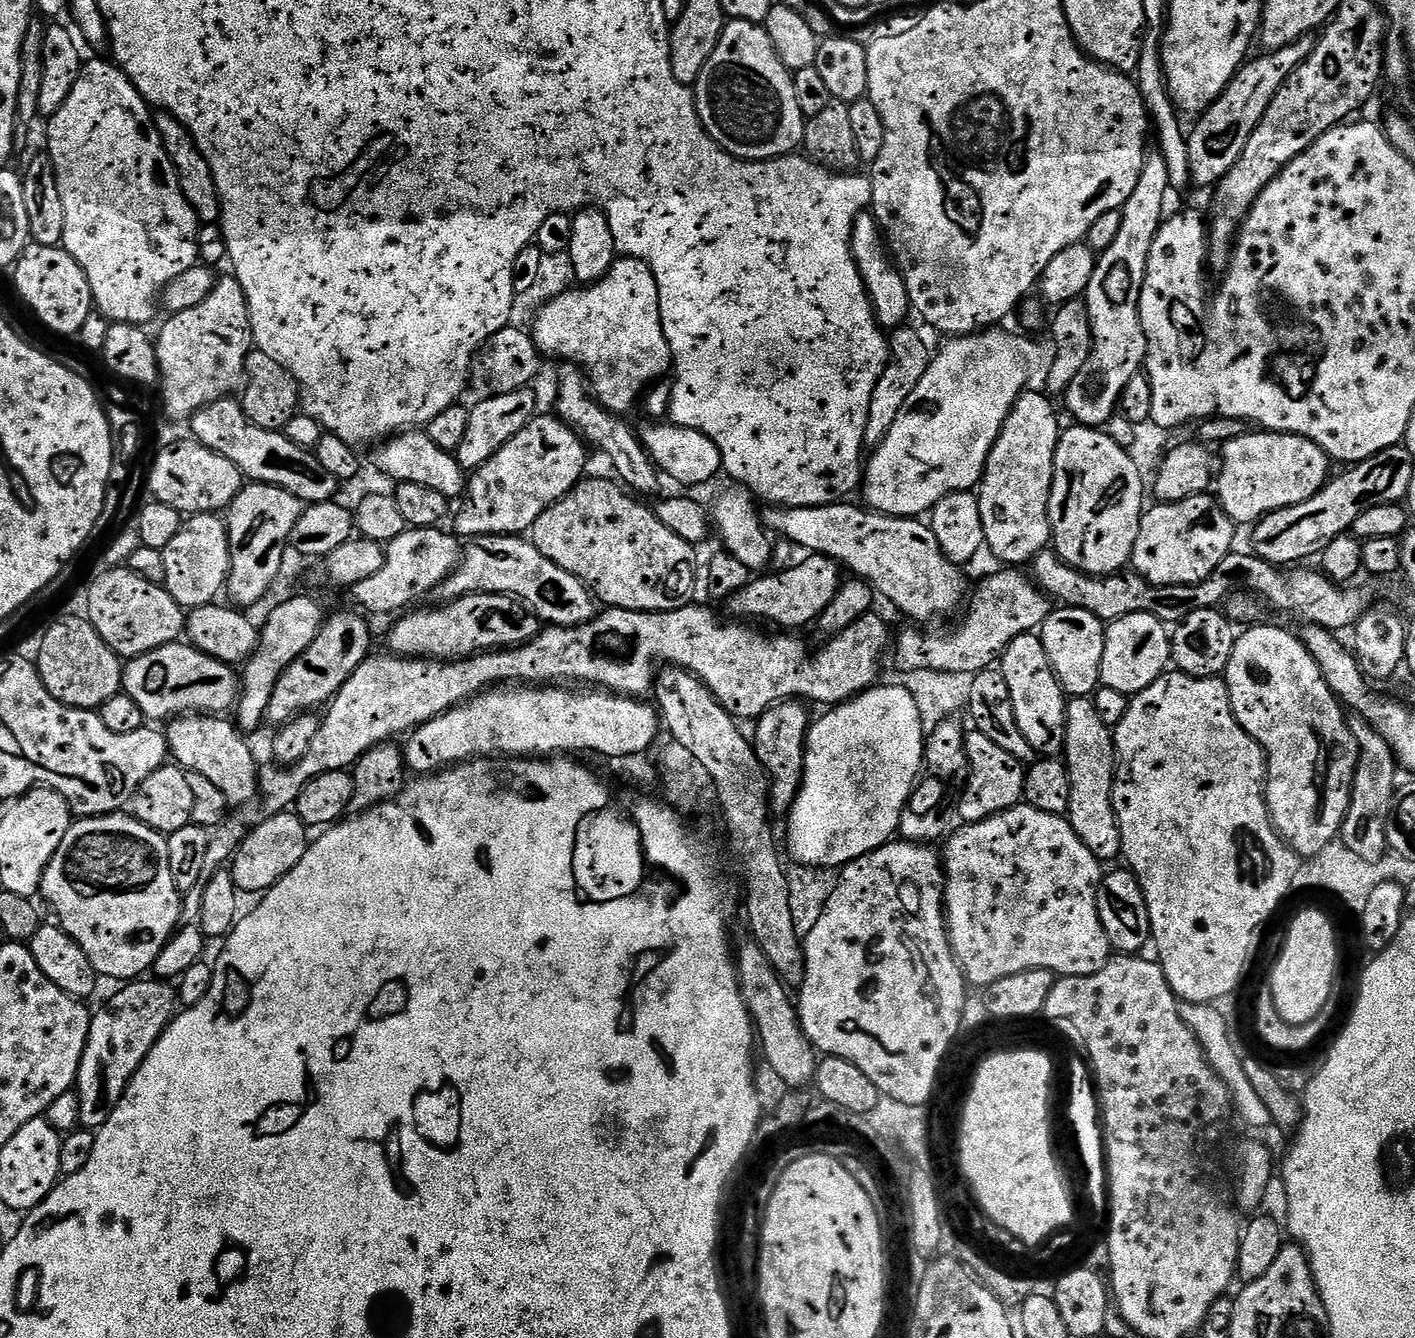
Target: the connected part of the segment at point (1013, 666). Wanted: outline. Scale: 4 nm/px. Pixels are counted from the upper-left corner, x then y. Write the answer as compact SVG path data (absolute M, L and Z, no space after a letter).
M1029 634L1014 638L1014 642L1010 642L1010 646L1004 651L998 668L1004 673L1006 686L1010 686L1014 718L1018 718L1018 730L1022 730L1026 742L1030 742L1030 746L1034 746L1041 757L1059 757L1064 750L1066 697L1050 666L1050 658L1046 658L1046 650L1039 635Z

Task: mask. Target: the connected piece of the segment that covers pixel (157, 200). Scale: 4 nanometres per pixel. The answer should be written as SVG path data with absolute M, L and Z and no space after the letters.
M85 59L78 74L78 82L74 82L74 90L70 90L70 98L66 98L66 102L62 102L60 109L47 121L48 148L46 148L46 154L54 162L54 174L58 178L58 194L62 194L62 214L66 214L62 247L65 252L72 255L74 262L78 262L78 266L82 266L82 270L86 274L86 282L90 282L95 311L101 312L112 324L148 326L148 323L156 316L156 308L158 312L158 305L161 303L165 286L174 282L174 278L178 278L178 274L183 274L198 263L196 235L200 233L201 221L196 220L198 212L192 207L192 201L186 199L182 194L182 186L176 168L166 154L153 113L150 114L148 111L150 111L148 101L128 81L128 75L111 59Z

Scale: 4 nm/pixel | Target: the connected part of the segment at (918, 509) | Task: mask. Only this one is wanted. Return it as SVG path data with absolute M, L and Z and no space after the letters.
M981 330L966 336L952 336L951 338L945 339L948 341L946 341L940 349L938 347L935 349L930 366L926 370L926 374L922 376L922 382L918 382L914 394L910 394L910 398L906 398L906 406L902 406L902 410L898 414L894 426L890 426L886 438L882 438L882 442L871 449L872 457L870 457L869 460L867 457L866 463L862 468L862 492L864 488L865 500L863 500L863 503L867 505L871 511L880 512L884 516L920 518L925 515L923 512L928 512L933 507L932 520L930 519L932 532L938 538L940 548L946 554L946 558L957 566L967 565L967 560L974 559L975 556L979 554L980 548L982 552L982 549L985 547L980 498L973 489L979 485L980 480L984 476L984 467L988 461L988 455L992 453L992 448L996 444L997 438L1000 436L1001 426L1006 422L1008 415L1011 414L1012 407L1016 404L1017 398L1029 387L1028 351L1032 348L1031 342L1023 340L1020 336L1015 336L1012 332L996 331L1000 330Z

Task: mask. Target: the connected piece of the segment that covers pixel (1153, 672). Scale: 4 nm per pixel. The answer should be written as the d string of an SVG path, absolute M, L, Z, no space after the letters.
M1130 614L1126 618L1118 618L1104 630L1100 683L1129 698L1137 696L1169 671L1171 658L1172 637L1169 625L1164 621L1154 618L1154 614Z

